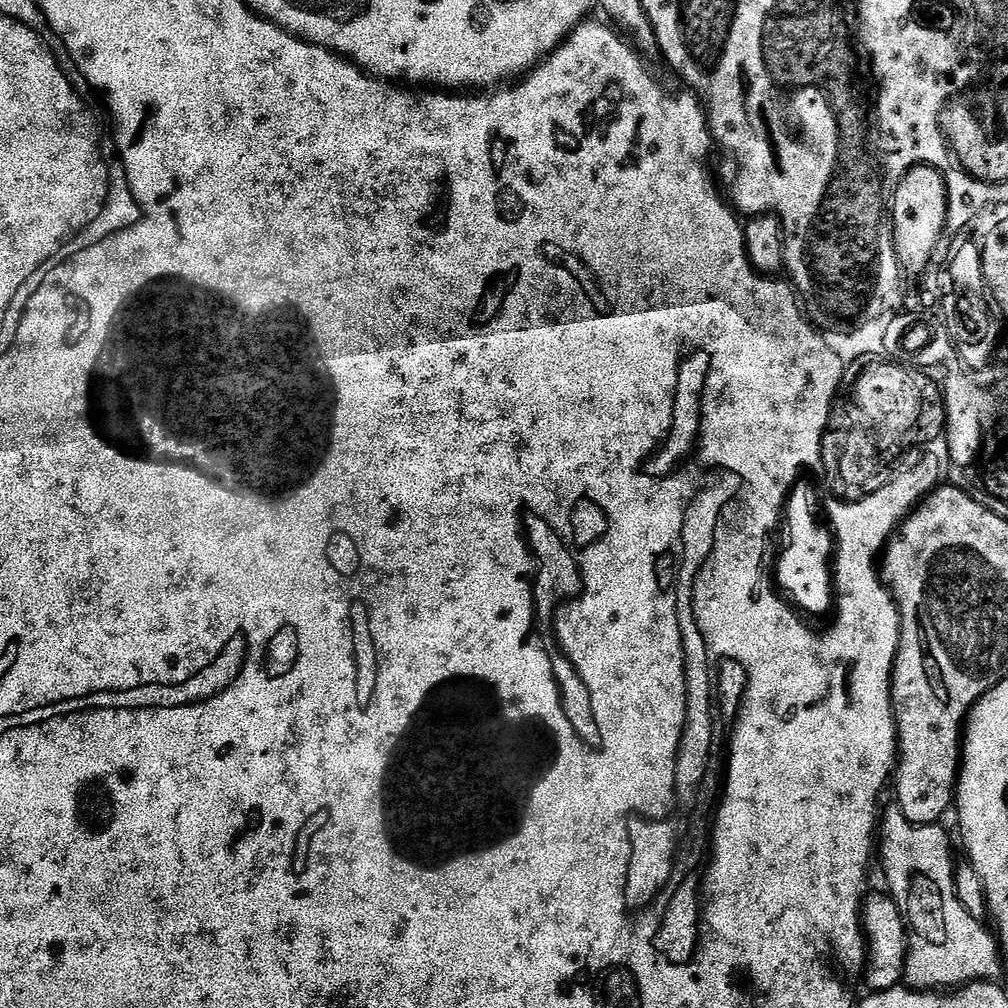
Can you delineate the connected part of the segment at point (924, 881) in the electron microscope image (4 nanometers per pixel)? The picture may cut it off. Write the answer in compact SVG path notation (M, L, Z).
M898 806L883 809L878 824L878 860L884 863L887 891L904 915L908 925L908 961L904 967L903 983L913 990L955 990L973 982L992 982L1000 972L1002 953L997 937L987 932L981 921L974 919L958 902L954 890L956 864L952 860L952 844L939 823L911 824Z

